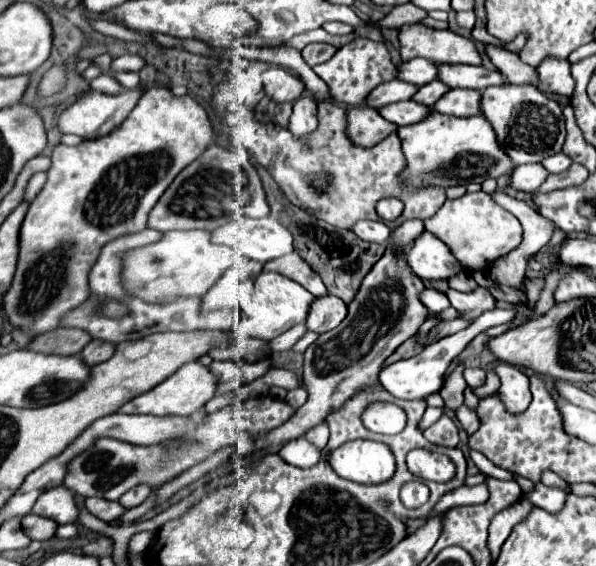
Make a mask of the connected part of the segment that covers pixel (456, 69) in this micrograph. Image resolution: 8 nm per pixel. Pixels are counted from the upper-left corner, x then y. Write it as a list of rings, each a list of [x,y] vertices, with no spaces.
[[[434,64],[438,78],[450,88],[476,88],[484,90],[494,84],[504,84],[504,76],[498,70],[488,70],[484,66],[468,64]]]

